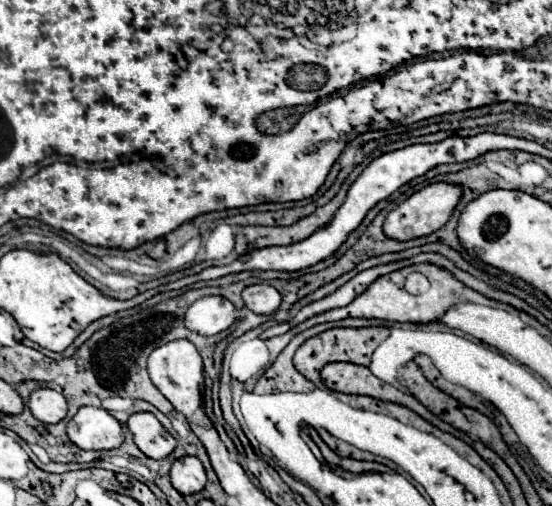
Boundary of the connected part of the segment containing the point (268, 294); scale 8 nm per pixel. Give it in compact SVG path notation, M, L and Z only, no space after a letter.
M254 284L246 286L242 292L244 304L254 312L254 314L272 314L274 310L280 308L282 296L280 292L270 286L270 284Z

